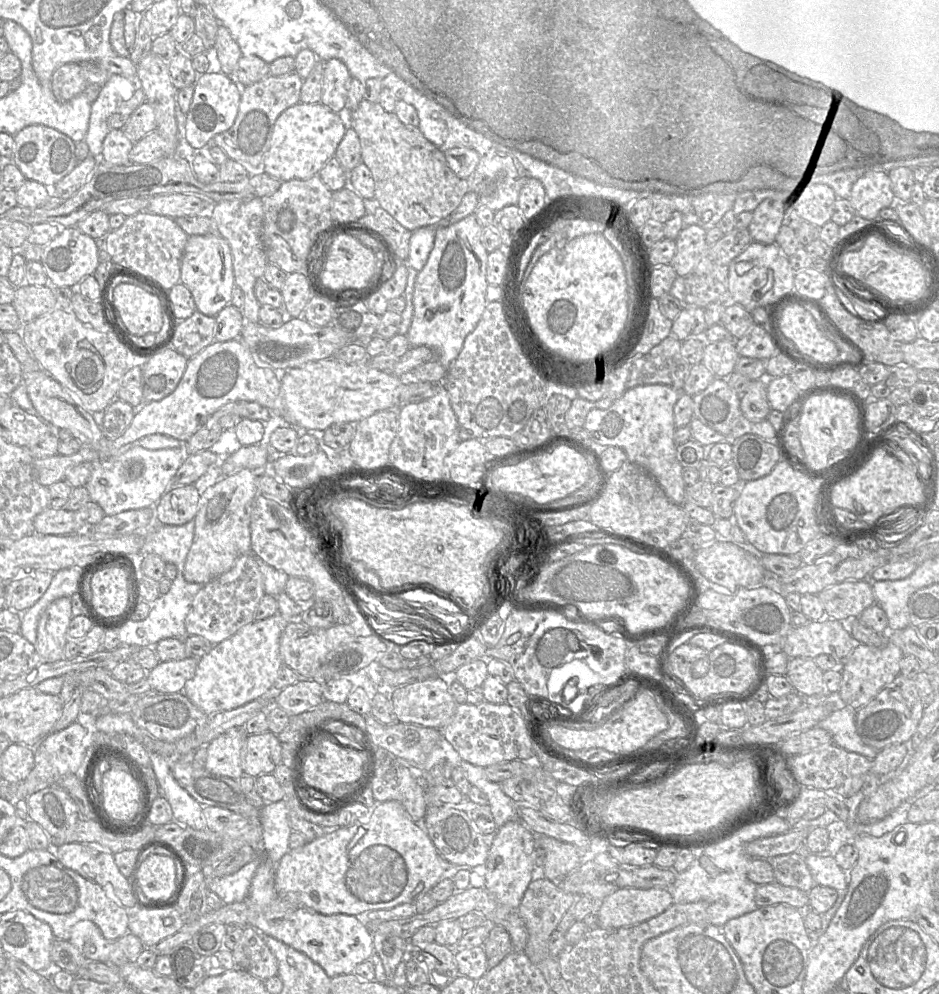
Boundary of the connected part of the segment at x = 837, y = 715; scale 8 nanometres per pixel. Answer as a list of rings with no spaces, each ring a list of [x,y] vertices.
[[[836,707],[817,726],[829,731],[833,742],[839,747],[873,759],[879,752],[865,745],[860,739],[855,725],[856,710],[848,707]]]

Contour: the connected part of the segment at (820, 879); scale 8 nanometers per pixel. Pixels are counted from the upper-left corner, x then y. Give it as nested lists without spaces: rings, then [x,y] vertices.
[[[811,853],[804,858],[814,880],[814,885],[828,886],[837,891],[833,906],[821,915],[821,931],[825,931],[844,900],[848,889],[848,872],[839,867],[833,856]]]

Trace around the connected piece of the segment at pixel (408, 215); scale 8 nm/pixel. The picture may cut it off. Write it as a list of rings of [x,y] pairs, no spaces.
[[[365,99],[361,101],[359,106],[352,111],[347,113],[347,122],[357,133],[360,145],[361,145],[361,160],[371,171],[373,180],[374,180],[374,198],[378,201],[379,206],[387,211],[397,222],[399,222],[403,227],[410,231],[414,231],[418,228],[434,225],[438,223],[441,219],[445,218],[451,214],[461,203],[464,195],[469,192],[469,186],[467,179],[459,178],[449,167],[444,152],[439,150],[434,144],[428,141],[419,127],[413,127],[403,124],[397,117],[395,112],[387,112],[382,108],[379,102],[370,102]]]

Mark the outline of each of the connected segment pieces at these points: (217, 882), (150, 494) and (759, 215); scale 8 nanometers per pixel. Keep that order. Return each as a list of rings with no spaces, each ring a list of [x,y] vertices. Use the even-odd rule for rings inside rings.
[[[258,854],[231,875],[207,879],[208,890],[216,893],[224,904],[243,901],[248,895],[253,877],[261,862],[262,856]]]
[[[134,444],[108,459],[93,462],[95,468],[85,487],[91,501],[96,502],[106,515],[154,507],[172,487],[172,480],[187,456],[184,444],[181,448],[160,450],[149,450]]]
[[[764,199],[752,211],[748,231],[753,242],[771,244],[785,223],[787,204],[782,199]]]

